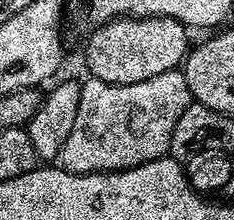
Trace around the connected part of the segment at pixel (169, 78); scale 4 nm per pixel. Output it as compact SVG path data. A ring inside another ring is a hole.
M182 68L161 71L161 75L141 79L141 83L118 85L92 76L86 80L81 84L81 103L77 107L77 119L73 119L73 131L69 131L69 139L65 139L65 147L61 147L57 158L58 168L70 173L112 173L118 169L132 169L170 154L173 127L177 127L177 119L185 115L185 107L193 103Z

